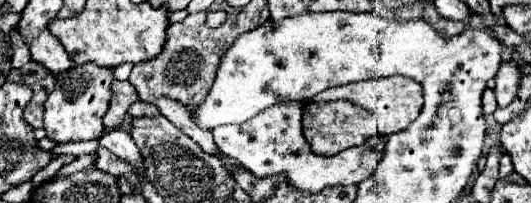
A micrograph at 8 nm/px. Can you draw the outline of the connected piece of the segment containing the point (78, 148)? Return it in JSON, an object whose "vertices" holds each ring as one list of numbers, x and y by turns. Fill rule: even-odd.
{"vertices":[[81,141,81,143,69,143,69,145,57,145,51,149,53,155,71,153,71,155,83,155,83,153,95,153,99,147,99,141]]}

